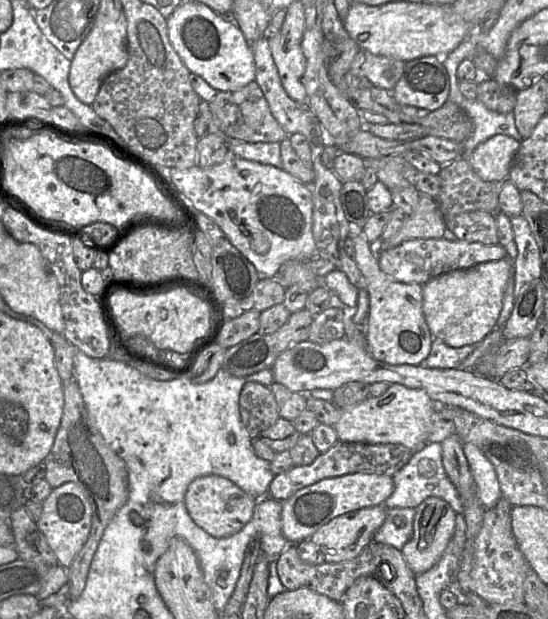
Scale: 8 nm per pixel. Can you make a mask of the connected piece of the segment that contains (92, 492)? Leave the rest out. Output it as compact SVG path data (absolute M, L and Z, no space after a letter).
M75 378L63 382L63 391L61 423L53 446L43 462L46 464L44 478L53 489L67 482L75 482L84 490L92 508L92 523L88 539L66 569L70 582L68 600L75 600L85 588L91 561L106 527L128 500L128 472L124 460L107 445L90 419Z

